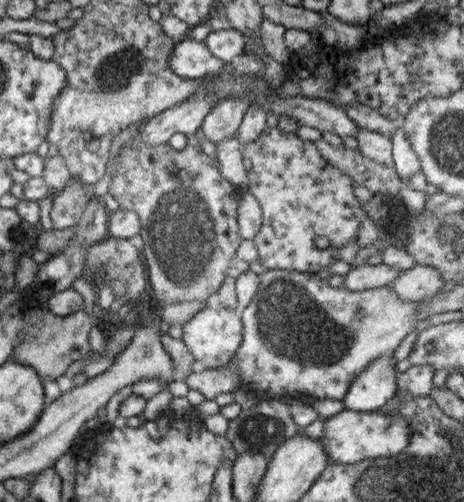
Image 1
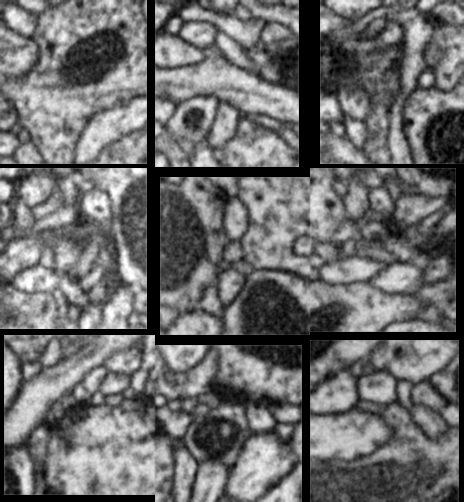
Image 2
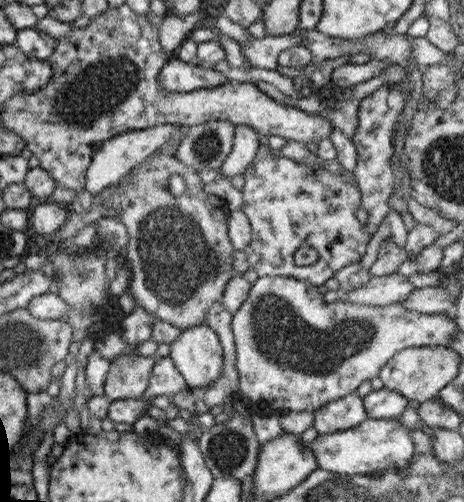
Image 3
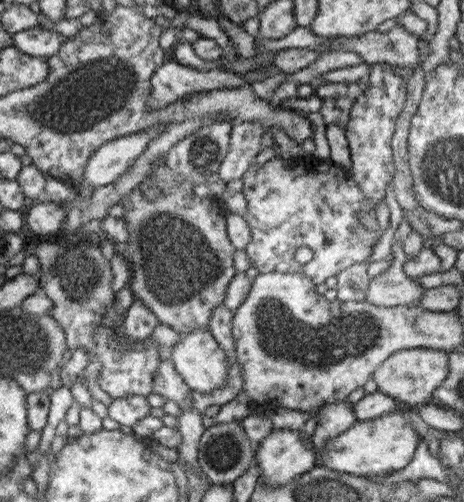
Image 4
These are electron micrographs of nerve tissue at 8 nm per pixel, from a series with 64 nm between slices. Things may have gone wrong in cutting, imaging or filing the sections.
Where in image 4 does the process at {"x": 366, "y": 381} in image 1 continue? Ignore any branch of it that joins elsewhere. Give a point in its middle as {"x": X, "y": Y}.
{"x": 333, "y": 419}

